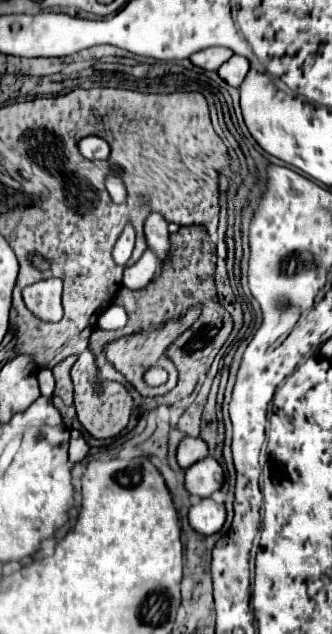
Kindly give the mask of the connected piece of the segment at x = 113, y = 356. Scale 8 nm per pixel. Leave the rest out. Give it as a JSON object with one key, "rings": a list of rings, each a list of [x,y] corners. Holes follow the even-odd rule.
{"rings":[[[201,305],[191,307],[187,313],[183,313],[181,319],[171,319],[171,321],[165,321],[163,325],[159,325],[157,329],[149,329],[149,331],[143,331],[143,333],[137,333],[137,335],[127,335],[127,337],[121,337],[119,341],[107,343],[103,353],[105,357],[107,357],[107,361],[109,361],[121,375],[125,375],[125,379],[127,379],[143,397],[165,395],[167,391],[171,391],[171,389],[177,385],[177,375],[179,375],[175,363],[173,363],[171,359],[167,359],[165,351],[167,351],[167,347],[173,343],[173,339],[177,339],[185,329],[189,329],[189,327],[195,323],[195,319],[199,317],[199,313],[201,313]],[[151,365],[161,365],[163,369],[167,369],[169,381],[167,381],[165,385],[161,385],[161,387],[149,387],[149,385],[145,385],[143,373],[145,373],[145,369],[151,367]]]}

